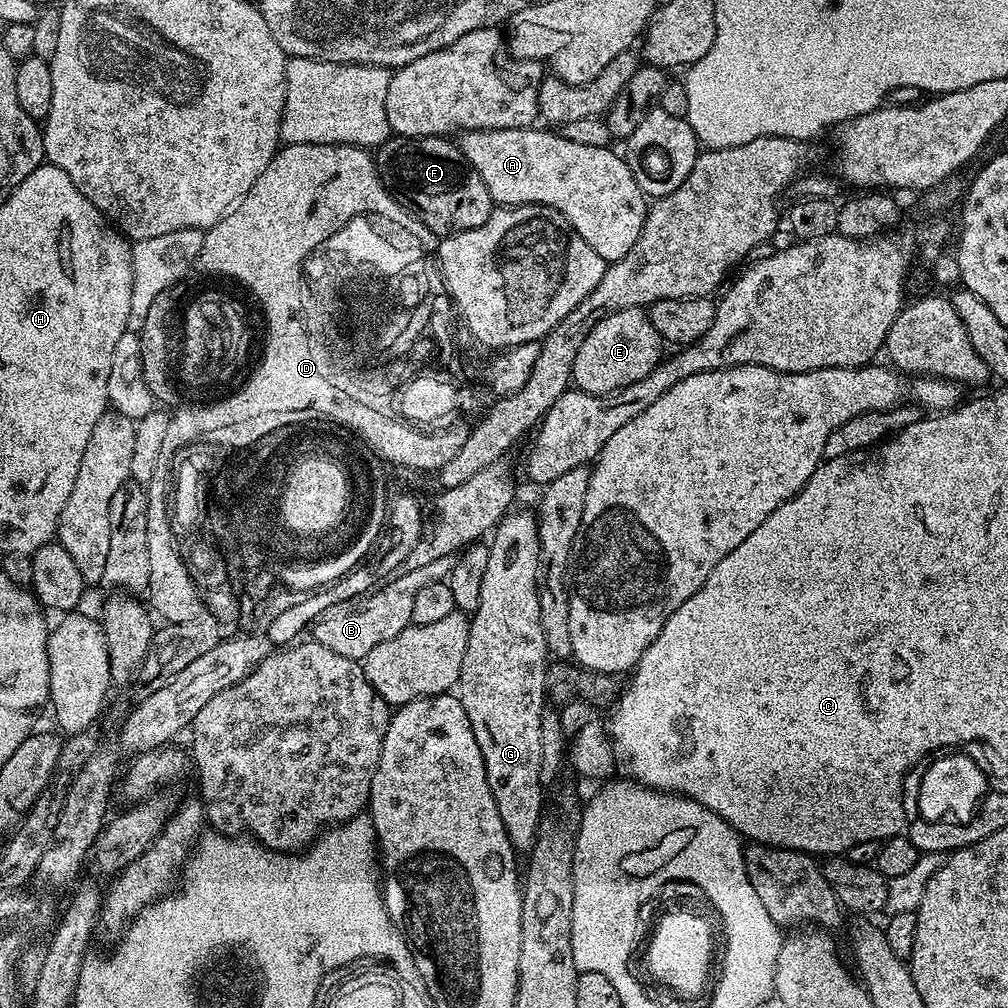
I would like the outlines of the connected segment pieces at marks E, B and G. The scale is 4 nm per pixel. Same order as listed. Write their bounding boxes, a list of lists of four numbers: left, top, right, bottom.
[[572,308,662,396],[311,555,455,661],[454,511,550,853]]

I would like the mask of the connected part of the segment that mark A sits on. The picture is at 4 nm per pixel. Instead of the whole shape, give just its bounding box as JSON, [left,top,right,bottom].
[458,126,650,262]

